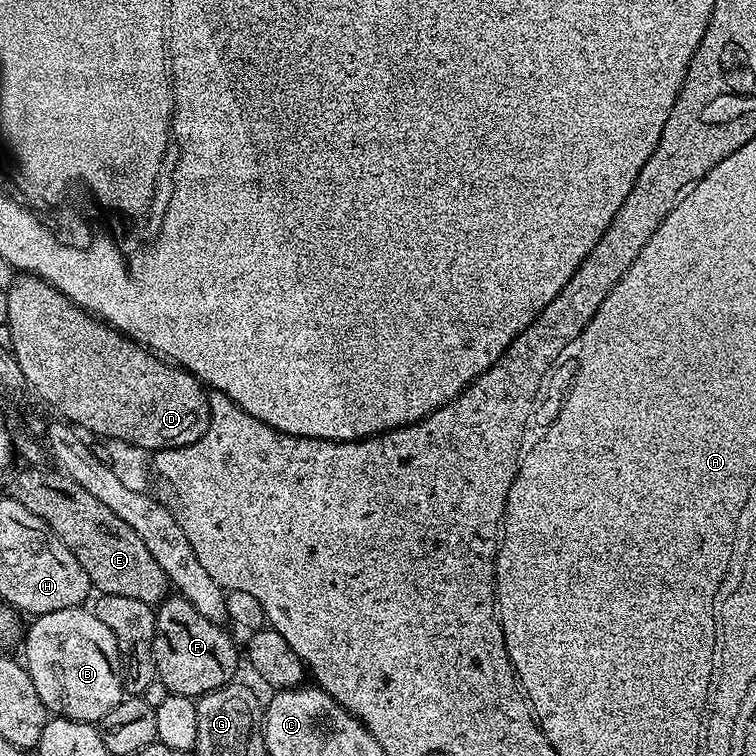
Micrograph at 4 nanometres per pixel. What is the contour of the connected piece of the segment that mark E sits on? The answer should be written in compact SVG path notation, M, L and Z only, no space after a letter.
M40 466L26 467L28 468L18 472L14 470L8 474L10 476L8 478L8 490L6 490L7 497L15 499L24 508L28 508L30 512L39 515L52 528L62 544L76 557L86 572L91 587L97 593L106 596L119 594L122 597L135 598L153 606L161 603L167 597L170 585L165 571L154 560L154 556L143 545L142 538L132 526L127 525L126 522L122 521L122 518L119 518L118 514L107 509L98 498L87 493L82 486L78 486L63 473L36 468Z

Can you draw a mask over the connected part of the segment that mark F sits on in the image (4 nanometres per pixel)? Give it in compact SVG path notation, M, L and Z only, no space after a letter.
M179 594L169 595L156 608L152 657L156 663L156 675L168 687L171 695L199 698L237 679L236 667L242 664L242 656L241 653L240 656L236 653L236 644L226 629L227 627L210 622L210 618L202 618L202 614L198 614L198 610L194 610L194 606L190 606L190 602Z

